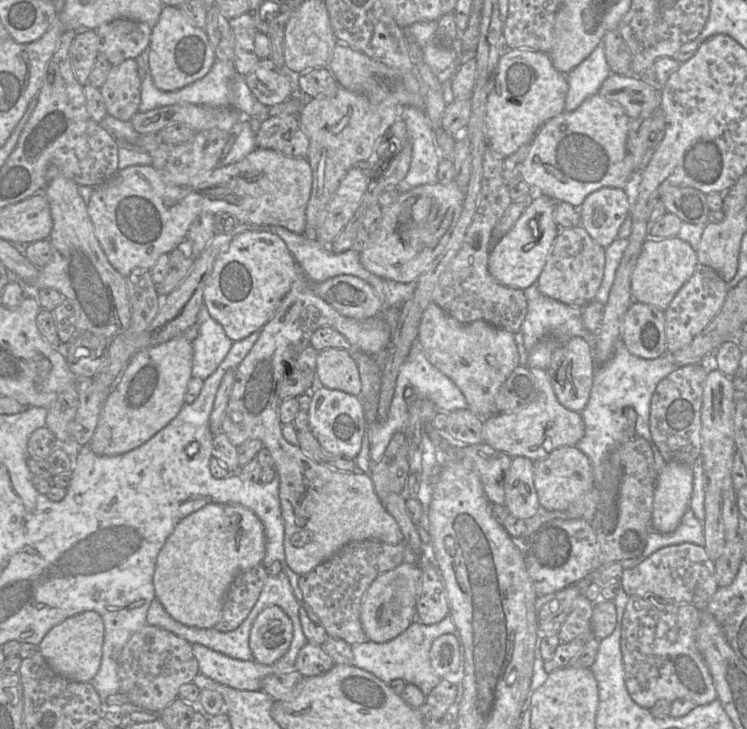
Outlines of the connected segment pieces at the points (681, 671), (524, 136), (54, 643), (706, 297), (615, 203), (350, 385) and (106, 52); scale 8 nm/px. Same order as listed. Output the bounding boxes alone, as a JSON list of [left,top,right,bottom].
[[621,596,717,709],[486,48,567,158],[38,611,104,682],[664,263,728,354],[578,187,630,248],[315,348,361,396],[99,18,152,65]]

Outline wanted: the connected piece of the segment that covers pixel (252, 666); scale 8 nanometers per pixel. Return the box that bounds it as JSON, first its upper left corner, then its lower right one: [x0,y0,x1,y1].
[191,644,285,691]

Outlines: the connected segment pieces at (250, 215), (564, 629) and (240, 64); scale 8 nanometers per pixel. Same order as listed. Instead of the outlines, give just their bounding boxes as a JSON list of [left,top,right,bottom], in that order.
[[87,148,312,277],[557,594,594,643],[229,13,260,77]]

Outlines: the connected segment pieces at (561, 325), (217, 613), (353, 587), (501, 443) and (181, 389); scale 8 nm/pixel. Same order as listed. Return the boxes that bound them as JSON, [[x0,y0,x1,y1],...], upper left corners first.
[[521,284,596,352],[153,503,265,629],[299,540,405,645],[483,367,584,461],[88,335,193,456]]

